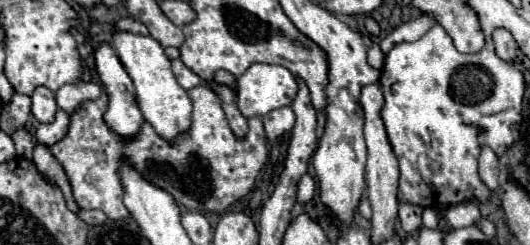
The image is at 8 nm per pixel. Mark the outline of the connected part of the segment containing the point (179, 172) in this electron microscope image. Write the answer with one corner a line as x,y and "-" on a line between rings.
195,86
187,94
193,102
193,122
191,122
189,132
179,134
175,140
161,138
149,122
143,122
139,132
131,138
123,138
123,136
115,134
107,126
107,122
103,120
103,112
107,112
107,106
109,106
109,96
105,92
97,100
83,102
81,108
71,114
69,132
65,134
65,138
61,138
53,146
49,146
49,150
55,154
59,164
65,168
65,174
71,182
73,198
79,204
79,208
103,210
111,220
125,218
127,208
123,204
125,188
123,188
121,174
119,174
121,164
133,166
139,174
143,174
143,178
147,178
147,182
151,182
153,186
157,186
161,190
167,190
179,206
185,206
187,210
195,210
195,212
221,214
233,202
237,202
239,198
249,194
249,190
255,184
259,170
267,162
267,138
265,132
263,132
263,126
251,126
249,128
249,142
239,142
233,136
233,132
231,132
231,128
225,120
225,114
223,114
223,108
221,108
217,94
209,86

